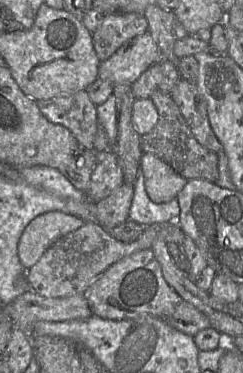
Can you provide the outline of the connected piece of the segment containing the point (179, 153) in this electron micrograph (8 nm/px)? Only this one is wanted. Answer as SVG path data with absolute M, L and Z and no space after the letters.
M158 89L150 99L158 111L158 121L151 132L140 137L143 153L157 156L186 180L202 179L215 183L219 176L217 154L203 147L196 140L170 94L165 94Z

